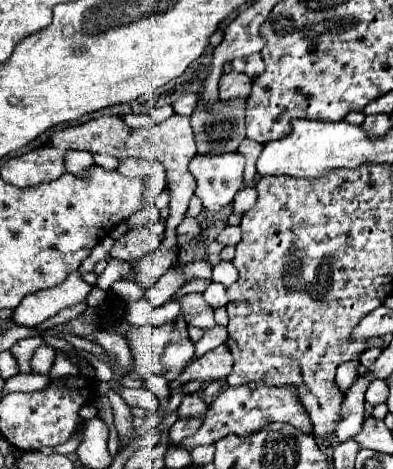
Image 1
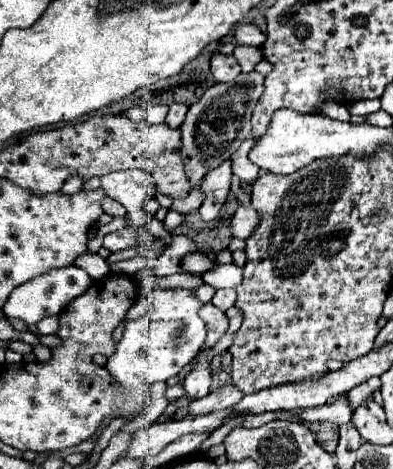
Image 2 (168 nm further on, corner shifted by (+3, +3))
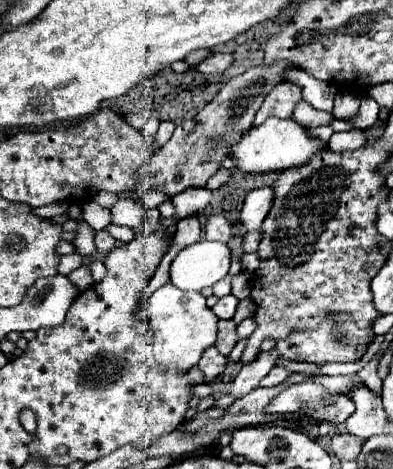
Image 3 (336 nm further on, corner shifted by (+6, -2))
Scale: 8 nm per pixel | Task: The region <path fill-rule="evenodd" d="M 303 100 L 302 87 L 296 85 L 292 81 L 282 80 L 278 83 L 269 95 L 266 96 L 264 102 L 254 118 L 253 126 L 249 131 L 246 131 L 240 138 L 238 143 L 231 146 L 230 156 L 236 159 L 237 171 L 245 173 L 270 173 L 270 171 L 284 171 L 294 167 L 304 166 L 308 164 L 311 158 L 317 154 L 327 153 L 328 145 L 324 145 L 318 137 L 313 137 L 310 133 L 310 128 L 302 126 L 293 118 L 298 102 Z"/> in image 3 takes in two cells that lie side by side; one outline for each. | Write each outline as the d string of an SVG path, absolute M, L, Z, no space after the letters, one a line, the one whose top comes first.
M282 80L264 99L256 112L253 126L259 127L271 116L280 119L293 118L293 111L301 100L303 100L302 87L292 81Z
M271 116L259 127L252 126L246 131L240 141L231 146L230 156L236 159L237 171L270 173L304 166L315 155L328 151L328 145L324 145L318 137L313 137L309 127L302 126L294 118L280 119Z

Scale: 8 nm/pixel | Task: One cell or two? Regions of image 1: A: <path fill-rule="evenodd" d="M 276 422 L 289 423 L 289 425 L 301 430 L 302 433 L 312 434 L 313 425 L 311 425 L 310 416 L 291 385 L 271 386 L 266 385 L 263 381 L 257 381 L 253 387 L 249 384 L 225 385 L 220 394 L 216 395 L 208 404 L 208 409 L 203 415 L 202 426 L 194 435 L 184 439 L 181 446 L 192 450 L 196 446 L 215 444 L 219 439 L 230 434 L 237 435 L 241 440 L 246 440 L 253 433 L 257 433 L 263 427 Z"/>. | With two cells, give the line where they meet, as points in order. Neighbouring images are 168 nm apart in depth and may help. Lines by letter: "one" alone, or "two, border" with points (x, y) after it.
A: one

